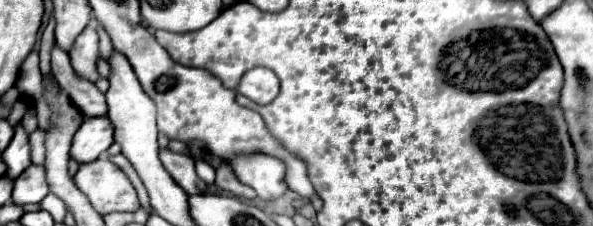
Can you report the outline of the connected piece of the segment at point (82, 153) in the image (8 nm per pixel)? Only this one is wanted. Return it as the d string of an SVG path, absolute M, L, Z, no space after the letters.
M85 116L85 122L73 136L71 158L77 162L97 160L101 152L105 152L113 144L113 124L107 116Z

